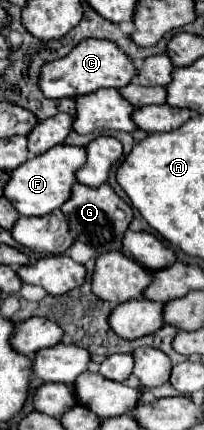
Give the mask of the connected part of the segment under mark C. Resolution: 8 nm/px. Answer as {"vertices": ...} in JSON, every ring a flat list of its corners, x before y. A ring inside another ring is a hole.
{"vertices":[[83,39,79,45,71,49,69,55,49,61,41,67,39,73,39,89,47,99,63,99,63,97,77,97,93,93,101,87,125,87,135,77,135,67,131,59,111,41,101,39]]}

